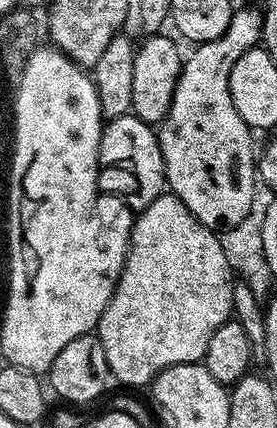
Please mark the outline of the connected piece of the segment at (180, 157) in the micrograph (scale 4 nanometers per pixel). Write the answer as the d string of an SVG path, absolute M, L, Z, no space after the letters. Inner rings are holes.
M225 27L225 31L217 39L212 41L201 41L194 46L195 49L191 54L186 54L183 70L179 72L177 79L177 87L173 91L173 103L169 107L166 117L163 118L161 124L157 129L157 136L159 139L159 146L161 147L161 155L165 159L165 171L167 172L167 183L170 192L174 193L176 197L181 199L181 203L185 203L185 207L189 207L189 211L208 229L216 231L224 231L237 227L245 215L249 213L250 204L253 203L253 183L257 178L257 153L256 150L251 150L251 136L253 130L251 126L245 123L245 119L241 119L241 115L237 111L237 107L233 107L233 95L229 91L229 79L233 71L233 63L237 63L237 59L241 59L241 55L233 45L233 29Z

